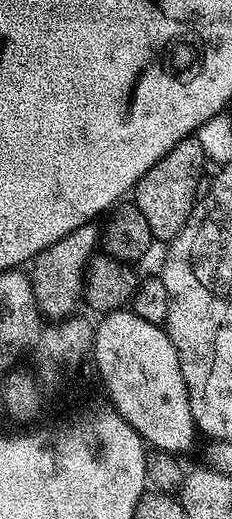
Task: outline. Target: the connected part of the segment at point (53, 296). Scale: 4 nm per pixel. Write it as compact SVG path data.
M95 223L78 226L70 234L58 238L54 246L46 246L30 261L30 279L36 304L48 318L68 318L73 315L76 303L81 303L85 291L85 269L98 248L98 228Z

